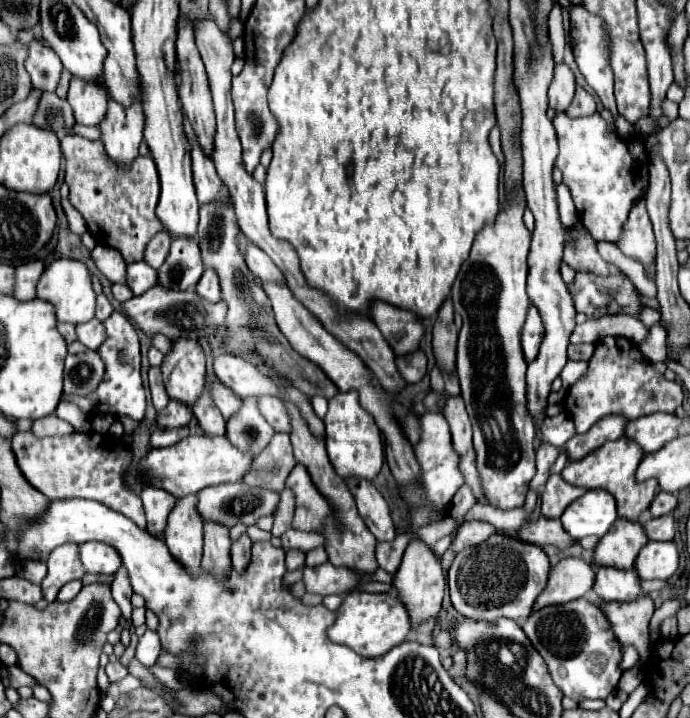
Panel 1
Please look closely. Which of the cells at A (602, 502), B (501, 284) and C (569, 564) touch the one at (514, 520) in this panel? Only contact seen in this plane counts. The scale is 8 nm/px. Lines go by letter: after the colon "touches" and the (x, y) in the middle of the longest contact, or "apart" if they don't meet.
A: apart
B: touches (510, 508)
C: apart

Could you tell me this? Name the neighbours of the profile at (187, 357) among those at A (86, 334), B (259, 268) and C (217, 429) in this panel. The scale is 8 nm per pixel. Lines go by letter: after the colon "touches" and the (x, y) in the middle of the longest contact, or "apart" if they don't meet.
A: apart
B: apart
C: touches (199, 398)

